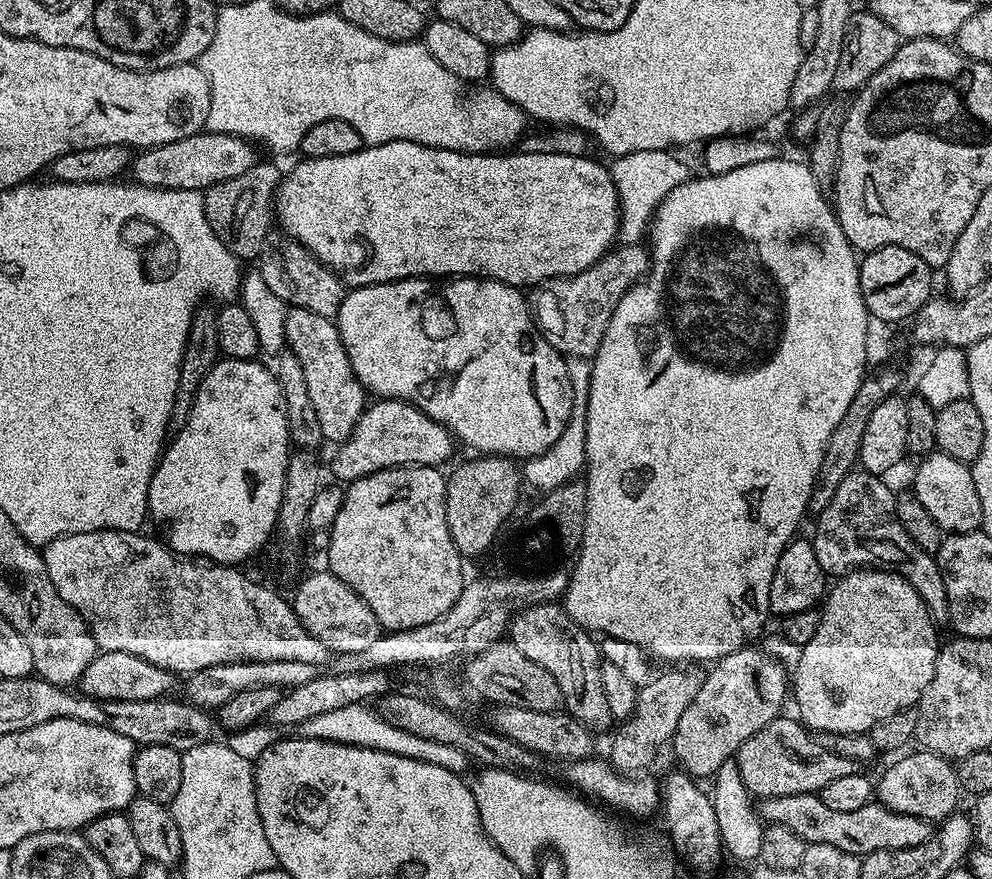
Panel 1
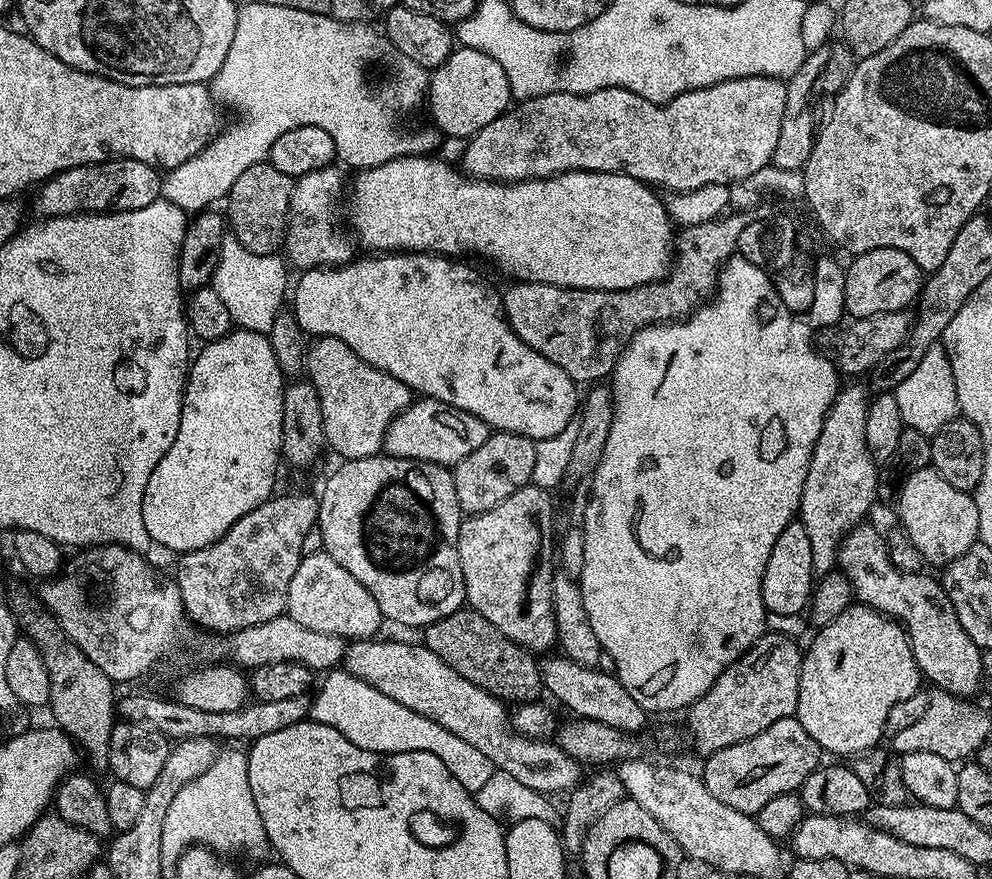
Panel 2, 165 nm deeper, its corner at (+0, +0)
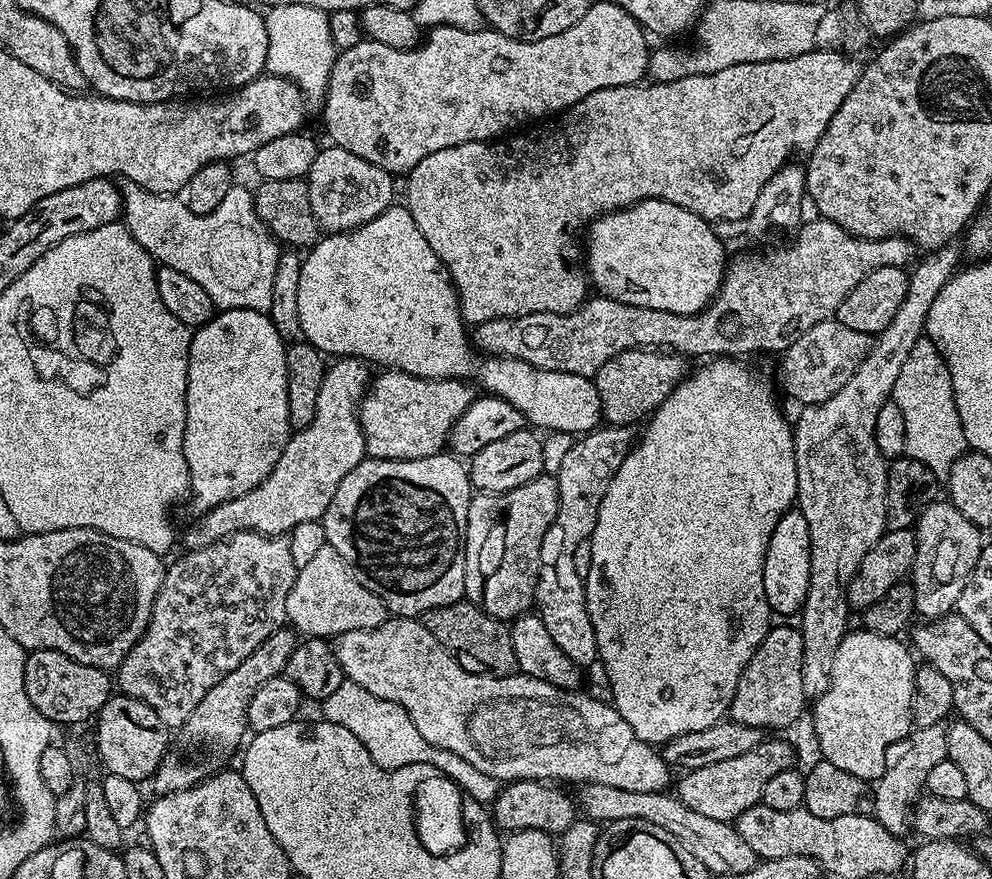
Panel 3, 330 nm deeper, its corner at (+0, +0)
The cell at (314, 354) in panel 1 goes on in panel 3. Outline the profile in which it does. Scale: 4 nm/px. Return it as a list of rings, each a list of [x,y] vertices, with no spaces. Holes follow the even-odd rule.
[[[395,370],[381,371],[381,376],[371,381],[360,402],[360,432],[364,436],[364,451],[374,460],[417,460],[437,455],[449,443],[452,427],[466,414],[466,406],[474,398],[473,385],[463,379],[427,380],[414,374]]]

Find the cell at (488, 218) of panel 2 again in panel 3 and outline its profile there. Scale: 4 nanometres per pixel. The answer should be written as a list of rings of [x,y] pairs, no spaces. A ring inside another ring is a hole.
[[[643,200],[630,208],[605,212],[587,225],[587,232],[588,245],[583,245],[582,256],[588,259],[591,287],[611,300],[650,310],[670,310],[670,314],[694,314],[711,304],[724,280],[725,245],[714,234],[712,224],[682,206],[674,206],[674,202]]]

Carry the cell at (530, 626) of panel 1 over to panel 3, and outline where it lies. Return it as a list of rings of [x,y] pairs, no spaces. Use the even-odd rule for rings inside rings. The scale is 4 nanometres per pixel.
[[[542,474],[526,486],[509,492],[473,495],[464,539],[464,594],[469,604],[483,608],[495,620],[511,622],[533,607],[540,573],[542,538],[558,514],[558,482],[555,475]]]

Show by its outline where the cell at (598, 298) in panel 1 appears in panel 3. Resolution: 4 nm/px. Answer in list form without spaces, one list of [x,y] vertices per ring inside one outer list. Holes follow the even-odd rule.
[[[826,219],[801,223],[791,237],[792,244],[776,248],[763,256],[752,252],[749,256],[736,256],[727,261],[724,280],[711,304],[694,314],[670,314],[670,310],[650,310],[642,306],[630,306],[626,302],[611,300],[609,296],[593,295],[573,312],[558,314],[522,314],[514,318],[494,318],[490,322],[475,325],[470,332],[473,349],[490,356],[509,356],[542,370],[554,370],[566,374],[578,374],[589,378],[610,358],[631,348],[671,350],[685,357],[700,358],[748,358],[751,352],[777,352],[783,354],[806,330],[814,330],[818,322],[833,319],[842,306],[842,298],[874,270],[882,266],[898,266],[907,269],[913,263],[914,245],[905,236],[886,238],[862,238],[842,230],[834,222]]]

